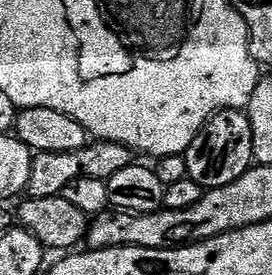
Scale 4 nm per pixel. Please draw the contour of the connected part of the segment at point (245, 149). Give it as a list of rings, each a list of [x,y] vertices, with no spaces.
[[[226,108],[214,113],[202,126],[194,142],[190,142],[183,157],[188,167],[187,179],[205,190],[230,186],[230,182],[242,178],[242,174],[246,174],[254,164],[252,124],[248,121],[247,111]]]

